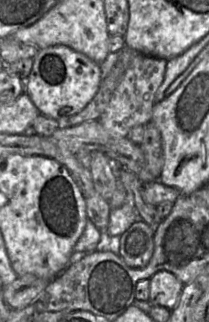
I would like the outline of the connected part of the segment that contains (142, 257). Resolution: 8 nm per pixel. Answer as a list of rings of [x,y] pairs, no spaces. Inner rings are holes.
[[[143,221],[134,222],[118,238],[108,238],[108,248],[131,268],[145,267],[153,253],[154,230]]]

